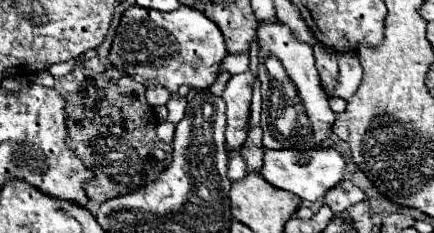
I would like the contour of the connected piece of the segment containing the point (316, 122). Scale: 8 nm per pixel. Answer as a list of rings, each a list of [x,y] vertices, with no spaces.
[[[278,22],[278,24],[260,24],[258,26],[258,36],[260,36],[260,44],[262,44],[262,50],[260,50],[260,82],[262,84],[264,84],[264,80],[266,80],[266,84],[272,82],[272,78],[264,76],[266,74],[264,60],[268,56],[276,56],[284,64],[284,68],[288,72],[288,78],[294,82],[294,86],[298,90],[298,96],[300,96],[300,100],[304,104],[306,118],[310,122],[310,128],[308,126],[294,126],[294,128],[290,128],[292,130],[290,134],[282,134],[278,130],[278,126],[272,126],[272,124],[278,124],[278,112],[274,112],[274,110],[270,112],[270,94],[262,94],[264,104],[262,104],[262,120],[260,120],[260,124],[262,124],[262,132],[264,132],[264,138],[262,138],[264,146],[266,148],[276,148],[276,150],[280,150],[280,148],[290,148],[290,150],[318,148],[332,134],[330,126],[334,126],[336,114],[332,112],[332,108],[328,104],[328,96],[326,96],[326,92],[320,86],[320,78],[318,78],[318,72],[316,72],[312,48],[308,44],[296,40],[292,30],[286,24],[282,24],[282,22]]]

